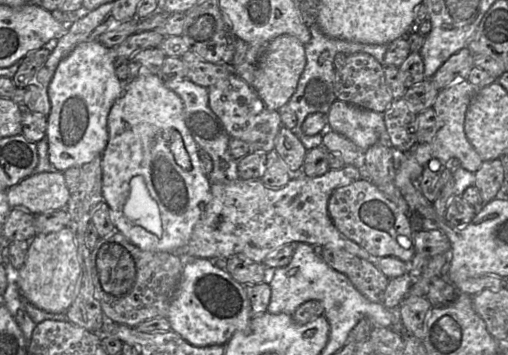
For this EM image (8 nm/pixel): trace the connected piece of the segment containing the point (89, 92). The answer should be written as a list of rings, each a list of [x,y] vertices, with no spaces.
[[[99,40],[78,44],[68,56],[60,61],[48,87],[51,110],[46,137],[49,144],[49,159],[53,167],[61,172],[90,162],[102,155],[108,143],[108,114],[114,102],[123,93],[123,84],[115,72],[114,49],[104,46]]]

